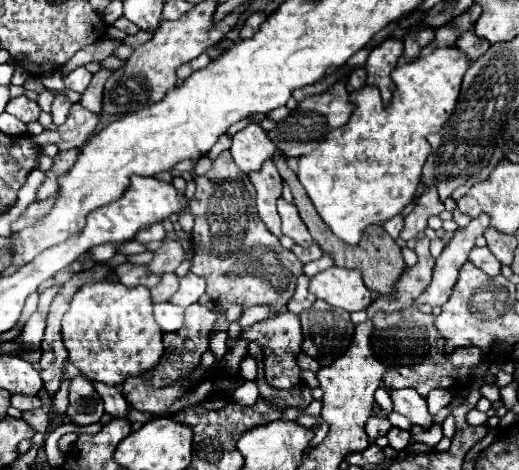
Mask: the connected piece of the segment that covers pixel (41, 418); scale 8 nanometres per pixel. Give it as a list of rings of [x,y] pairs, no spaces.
[[[36,409],[36,411],[24,411],[22,413],[22,419],[32,425],[36,431],[48,431],[48,425],[50,425],[50,417],[46,411],[42,409]]]

